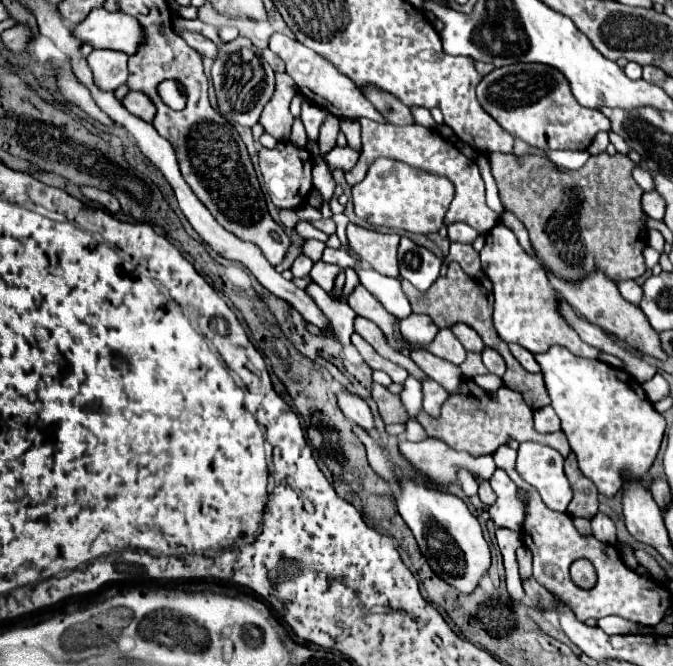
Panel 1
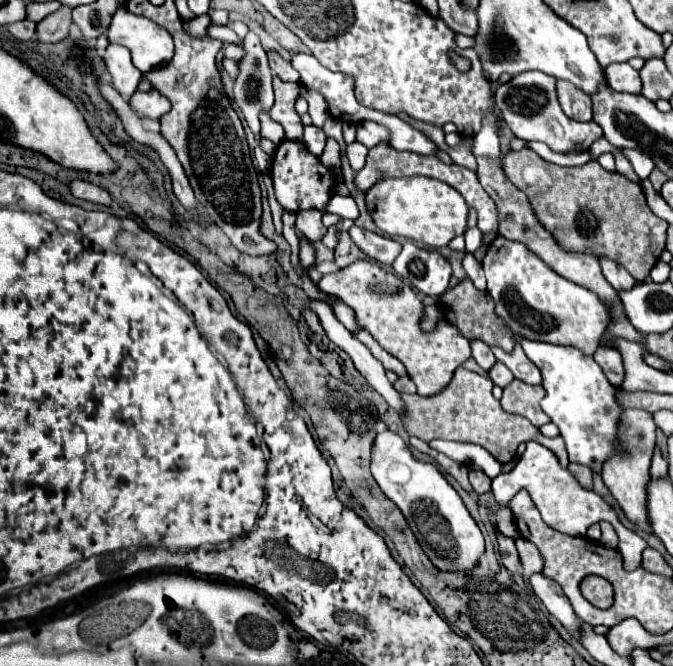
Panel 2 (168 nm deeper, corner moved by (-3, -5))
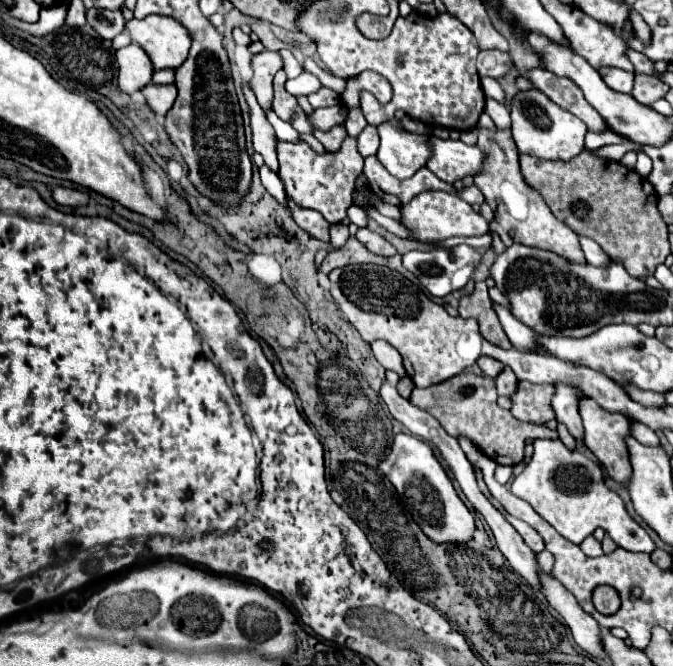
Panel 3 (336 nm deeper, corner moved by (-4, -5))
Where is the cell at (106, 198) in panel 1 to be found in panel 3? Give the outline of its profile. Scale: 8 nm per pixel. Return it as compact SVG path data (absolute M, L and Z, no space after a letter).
M57 186L57 188L53 188L53 200L63 206L87 206L89 194L83 190L77 190L77 188Z

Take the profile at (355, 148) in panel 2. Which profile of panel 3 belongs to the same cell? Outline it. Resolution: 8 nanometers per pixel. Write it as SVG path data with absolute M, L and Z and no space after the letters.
M367 126L367 128L359 134L359 138L357 138L357 148L359 148L359 154L361 154L363 158L373 156L373 154L377 152L377 148L379 148L379 136L377 136L375 126Z

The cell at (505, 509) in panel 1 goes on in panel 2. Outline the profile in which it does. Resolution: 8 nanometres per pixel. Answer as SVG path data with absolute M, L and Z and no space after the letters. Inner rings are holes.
M528 442L516 468L512 472L500 474L492 480L492 492L500 506L508 506L510 498L514 494L518 494L518 490L528 490L528 494L532 494L532 502L536 504L538 512L542 514L542 520L548 522L548 526L552 526L554 530L558 530L562 534L586 536L586 530L592 524L596 524L600 520L610 522L620 538L618 550L624 554L624 566L628 566L628 570L634 570L640 564L642 552L648 546L646 540L640 534L636 534L634 530L628 530L626 526L622 526L614 508L594 490L584 490L576 482L576 476L572 472L568 472L566 468L562 468L558 458L554 456L554 452L550 452L546 446L542 446L538 442ZM506 492L508 492L508 496L506 496Z

